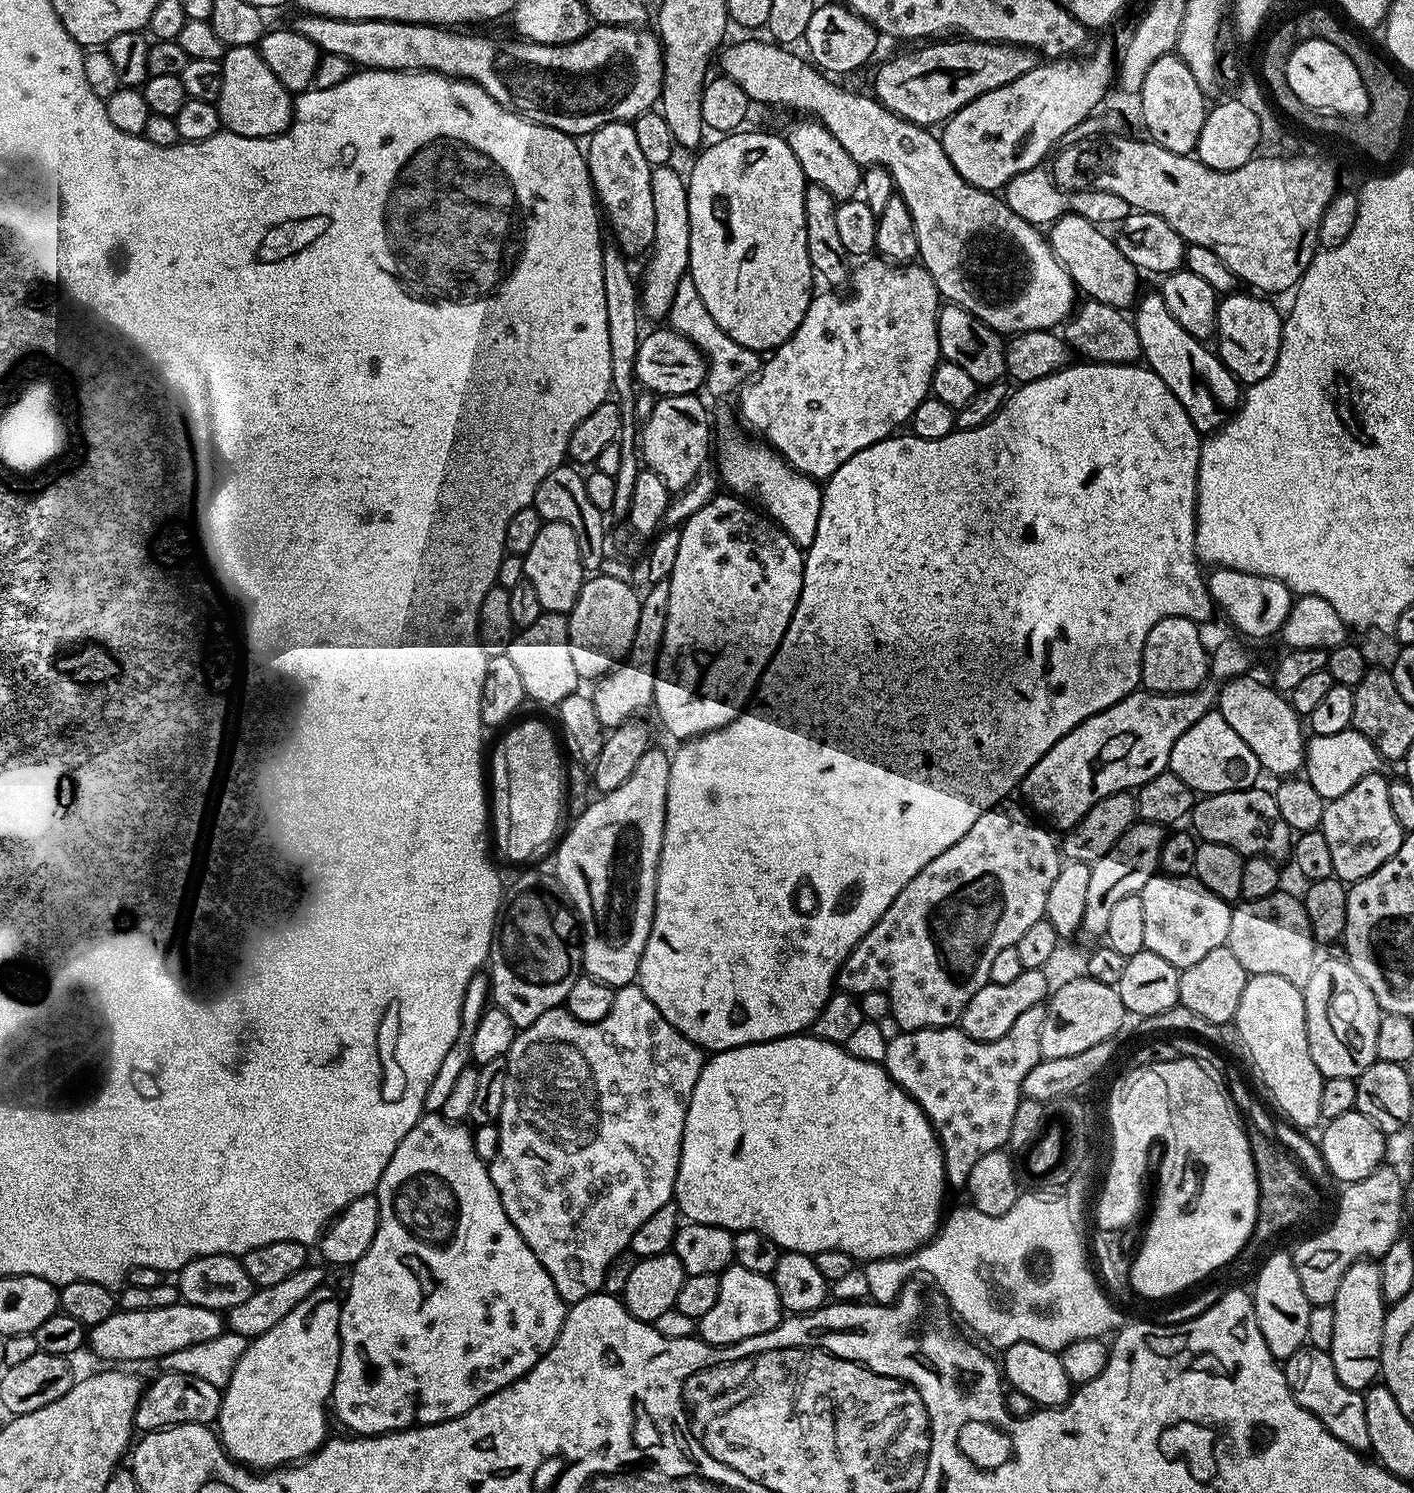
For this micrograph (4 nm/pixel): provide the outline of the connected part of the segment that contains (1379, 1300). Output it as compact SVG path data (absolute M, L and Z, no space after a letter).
M1368 1258L1350 1266L1350 1270L1342 1274L1342 1282L1338 1282L1338 1290L1331 1303L1334 1310L1334 1342L1330 1351L1334 1371L1338 1373L1342 1386L1350 1386L1350 1390L1355 1392L1371 1388L1380 1376L1386 1303L1379 1282L1379 1268L1379 1263Z

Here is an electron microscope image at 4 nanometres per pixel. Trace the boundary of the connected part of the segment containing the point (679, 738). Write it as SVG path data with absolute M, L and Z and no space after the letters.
M732 494L713 496L710 502L706 502L706 506L702 506L702 510L698 510L691 518L684 521L680 528L678 558L674 558L674 570L668 580L670 614L666 618L664 642L660 646L663 663L656 669L656 685L654 686L654 712L660 715L665 730L676 739L676 742L683 742L694 736L718 730L745 711L746 705L753 699L756 685L760 682L760 675L764 673L770 658L778 650L778 646L782 642L782 634L786 634L786 626L790 626L790 618L798 606L802 578L804 577L804 558L805 553L802 549L777 524L772 523L763 511L757 510L751 503Z

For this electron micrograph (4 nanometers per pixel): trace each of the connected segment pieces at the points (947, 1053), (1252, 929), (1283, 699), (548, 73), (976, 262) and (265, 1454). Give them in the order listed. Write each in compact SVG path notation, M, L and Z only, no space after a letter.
M1044 1004L1030 1006L1026 1014L997 1040L975 1040L964 1033L963 1028L923 1028L922 1030L901 1030L896 1038L888 1041L883 1066L888 1076L907 1096L913 1096L920 1109L928 1115L932 1129L940 1139L944 1152L944 1178L949 1189L967 1189L970 1170L974 1162L991 1152L1001 1151L1010 1138L1010 1126L1014 1126L1014 1110L1022 1098L1022 1082L1026 1074L1034 1070L1041 1060L1042 1022L1046 1022Z
M1277 890L1266 898L1237 903L1232 910L1226 946L1234 950L1238 962L1242 962L1251 975L1278 974L1278 978L1286 978L1286 982L1303 990L1318 963L1318 942L1312 933L1303 899L1284 891Z
M1252 674L1223 681L1218 688L1218 711L1226 722L1230 722L1234 734L1254 750L1254 758L1258 758L1265 773L1273 772L1276 778L1292 778L1303 769L1305 725L1302 717L1292 709L1291 699L1277 692L1271 683L1263 684Z
M307 14L297 15L294 30L302 34L314 46L318 46L321 53L329 52L330 54L342 54L352 65L359 66L364 70L383 70L385 72L440 72L443 76L454 76L462 80L468 80L471 84L482 86L494 102L498 102L503 108L508 108L512 112L519 112L520 115L533 120L535 124L545 124L547 128L556 128L560 132L566 132L573 138L583 137L585 134L591 134L603 124L613 124L619 120L632 122L637 116L649 111L660 99L660 87L664 81L664 53L660 43L660 37L655 31L647 32L647 27L638 28L615 28L606 24L596 24L589 27L588 33L582 38L578 38L569 44L534 44L525 42L520 38L511 38L512 40L495 40L492 36L471 36L468 30L453 30L448 26L437 26L434 24L399 24L396 20L335 20L325 16L309 16Z
M760 40L729 43L722 52L723 75L738 82L738 86L746 90L749 101L781 104L784 108L800 112L796 114L815 118L823 128L830 130L830 134L834 134L834 138L838 138L842 150L846 150L854 162L861 166L885 168L892 175L895 191L912 215L914 234L918 238L919 263L932 275L945 301L962 306L1001 334L1043 328L1052 330L1063 325L1077 307L1078 289L1068 271L1058 262L1039 227L1014 214L996 192L987 192L966 182L966 178L954 170L954 162L946 158L946 150L940 145L940 137L935 131L895 116L880 104L875 95L863 96L860 92L839 88L831 75L825 74L803 55L795 56L792 50L775 42L767 43L763 44Z
M322 1286L318 1290L314 1290L314 1294L302 1298L302 1302L298 1302L298 1306L294 1306L294 1310L290 1310L290 1314L288 1314L282 1322L278 1322L278 1326L274 1326L274 1330L266 1330L266 1334L255 1337L255 1339L249 1343L246 1355L240 1359L238 1366L234 1366L234 1370L230 1374L230 1382L224 1387L220 1397L218 1435L221 1444L224 1445L229 1456L231 1456L237 1464L242 1464L245 1468L253 1470L271 1470L274 1468L292 1466L311 1456L313 1452L317 1452L321 1444L324 1443L326 1437L329 1435L328 1416L330 1420L329 1401L331 1401L332 1398L332 1387L334 1386L336 1375L340 1369L339 1316L341 1303L341 1297L339 1295L335 1296L335 1294L328 1289L328 1286Z

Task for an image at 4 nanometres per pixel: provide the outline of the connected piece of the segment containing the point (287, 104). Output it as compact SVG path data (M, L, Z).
M255 47L228 48L222 66L222 94L218 101L220 123L227 131L242 134L246 138L281 136L292 125L294 96L274 78L270 66L262 62Z

